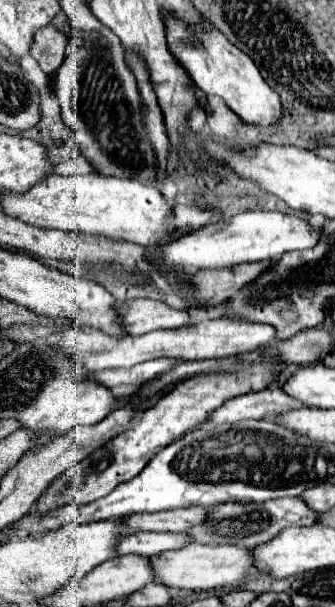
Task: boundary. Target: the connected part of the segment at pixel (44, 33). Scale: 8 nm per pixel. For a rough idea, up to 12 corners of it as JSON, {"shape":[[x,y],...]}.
{"shape":[[36,31],[30,55],[52,77],[64,61],[66,35]]}

